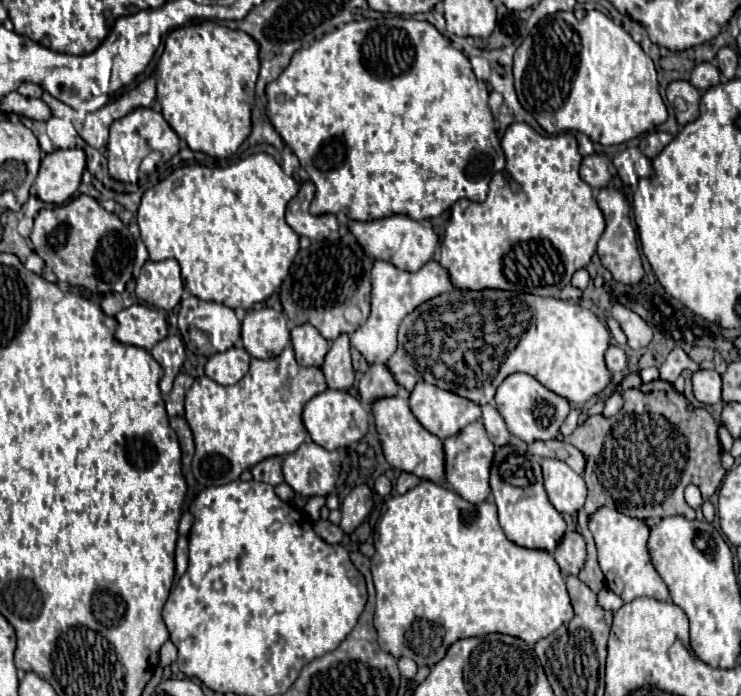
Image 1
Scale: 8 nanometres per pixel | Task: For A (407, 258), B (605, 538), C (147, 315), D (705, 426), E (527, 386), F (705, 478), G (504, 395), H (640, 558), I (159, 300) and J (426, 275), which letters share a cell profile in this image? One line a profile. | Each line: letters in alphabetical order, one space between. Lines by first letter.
A
B H
C
D F
E G
I
J

